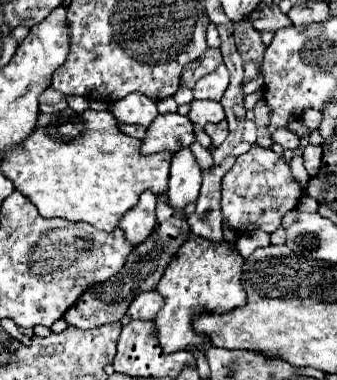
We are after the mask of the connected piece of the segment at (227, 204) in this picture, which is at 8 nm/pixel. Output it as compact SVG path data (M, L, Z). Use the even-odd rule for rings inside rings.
M251 145L251 149L237 157L235 165L225 173L221 183L221 211L223 223L235 233L249 233L263 229L273 233L287 211L297 207L301 197L301 187L291 177L289 165L283 155L277 155L271 149Z

